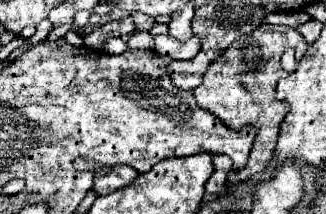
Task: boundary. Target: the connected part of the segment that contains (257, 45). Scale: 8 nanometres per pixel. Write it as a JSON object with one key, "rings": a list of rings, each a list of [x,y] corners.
{"rings":[[[262,24],[260,28],[256,28],[256,32],[233,42],[206,70],[202,84],[194,88],[193,94],[200,108],[220,118],[230,130],[242,130],[244,126],[254,126],[258,130],[254,146],[250,150],[248,164],[242,170],[232,170],[228,174],[230,186],[240,184],[242,180],[250,180],[254,174],[264,170],[272,160],[272,148],[276,146],[278,128],[284,116],[288,114],[288,106],[276,100],[276,85],[282,78],[280,56],[286,52],[286,48],[294,48],[296,60],[300,60],[308,44],[304,46],[304,36],[294,28],[276,28],[270,24]]]}

